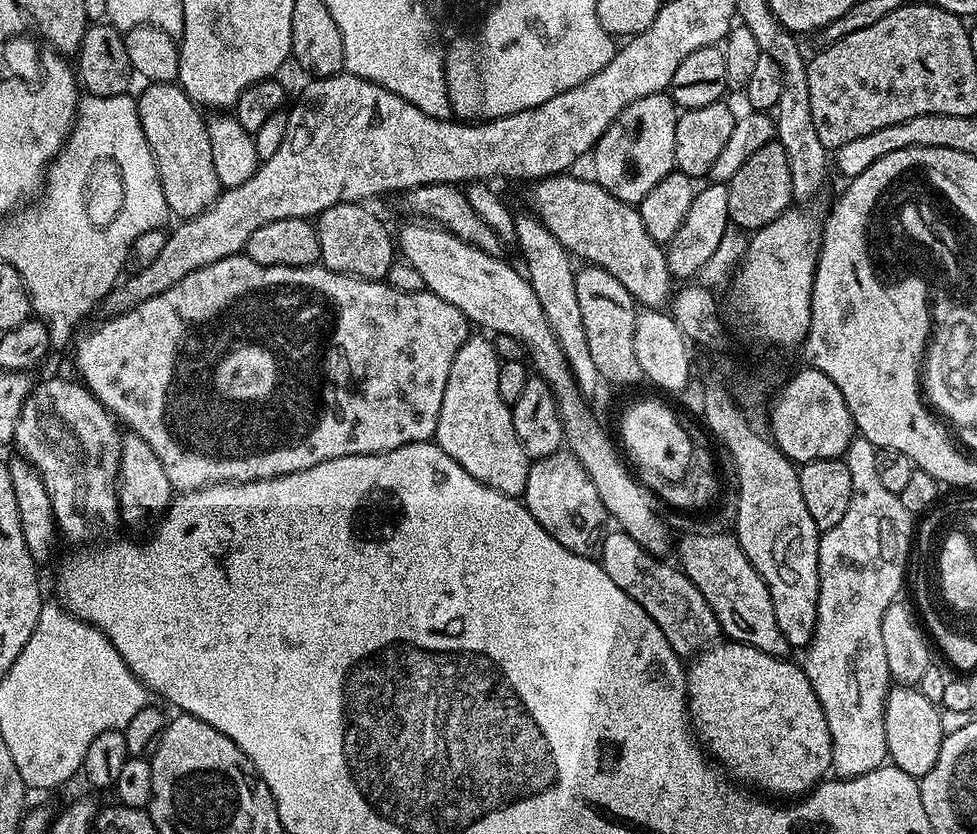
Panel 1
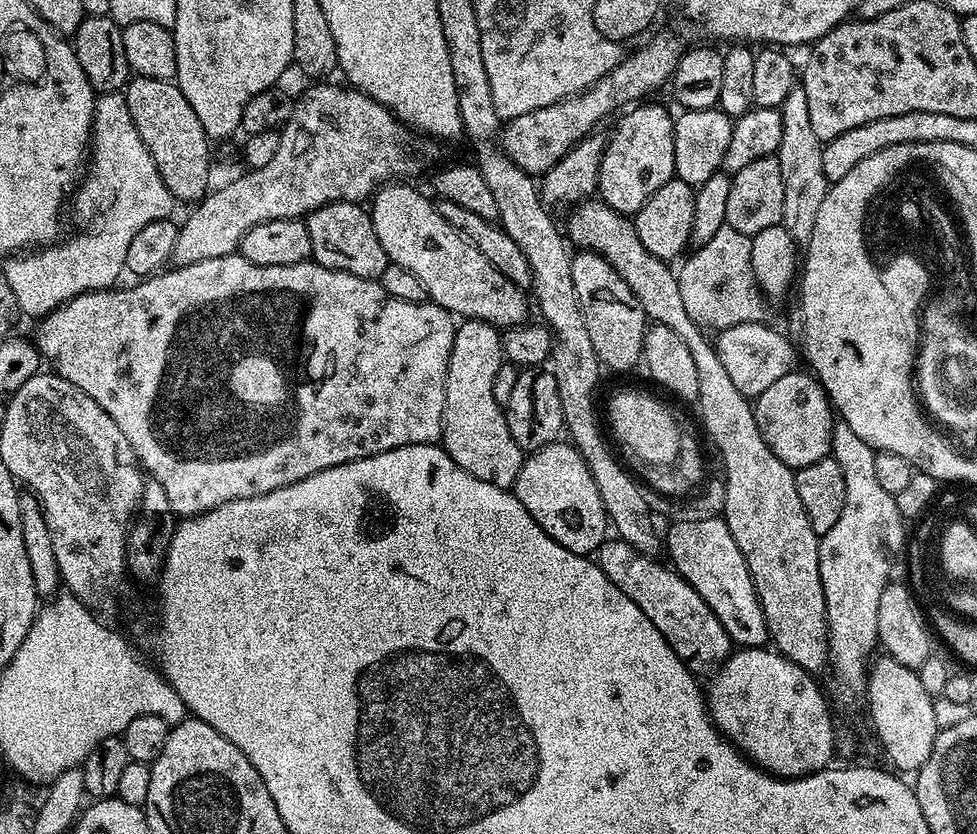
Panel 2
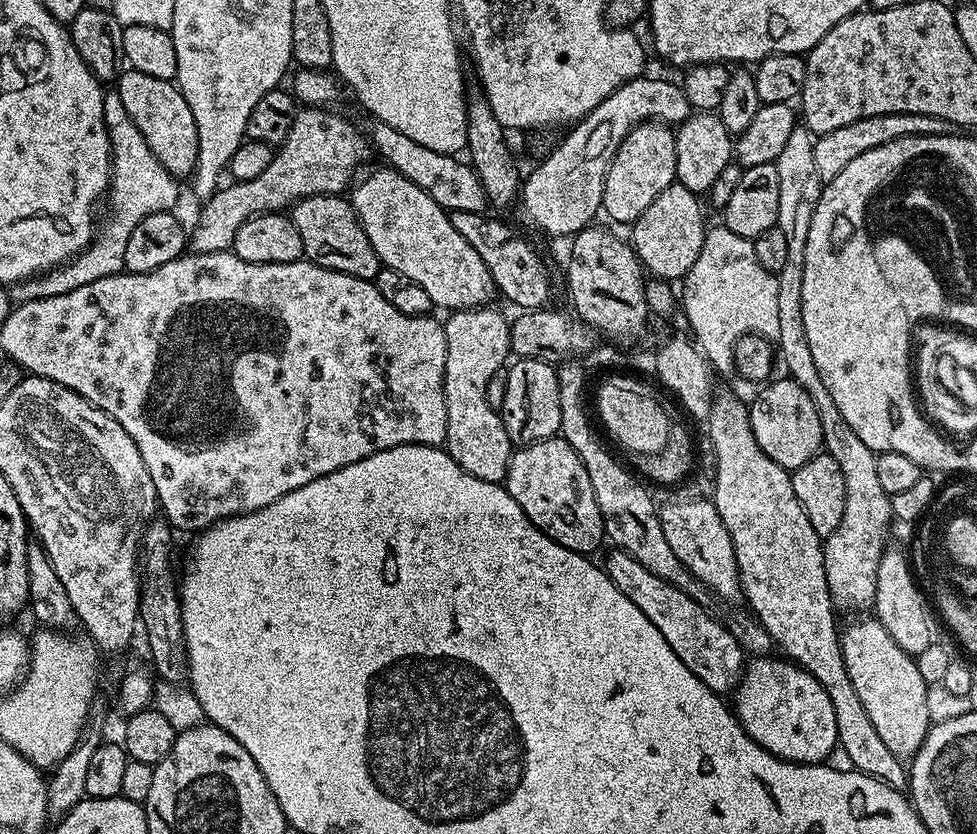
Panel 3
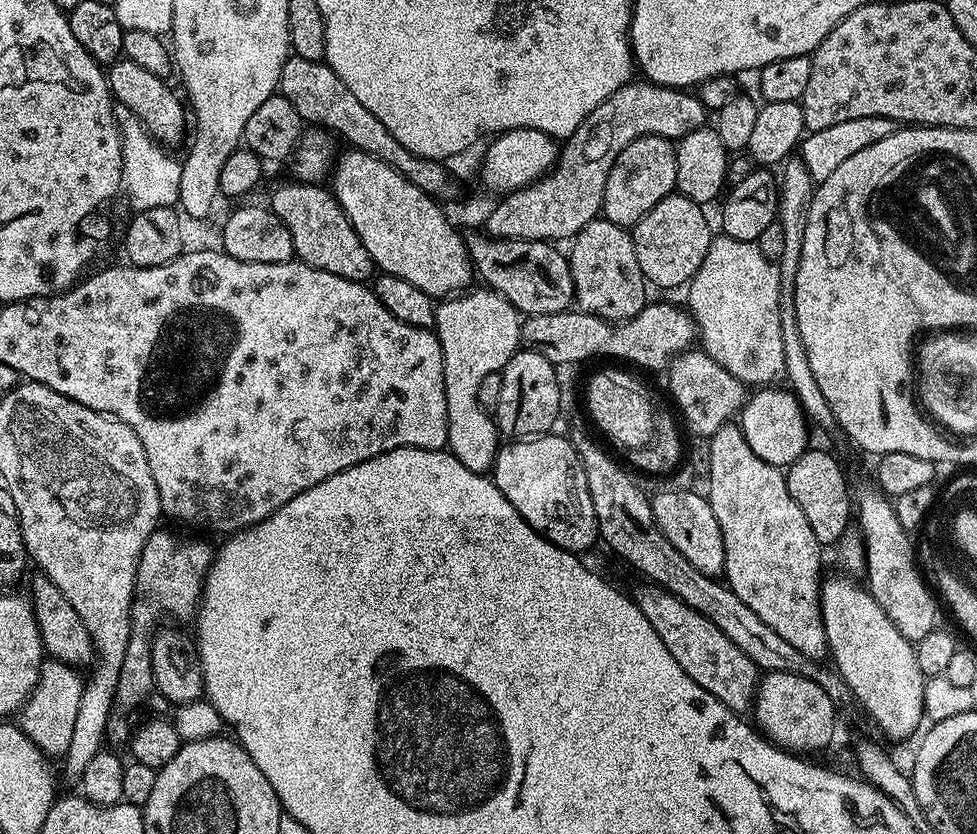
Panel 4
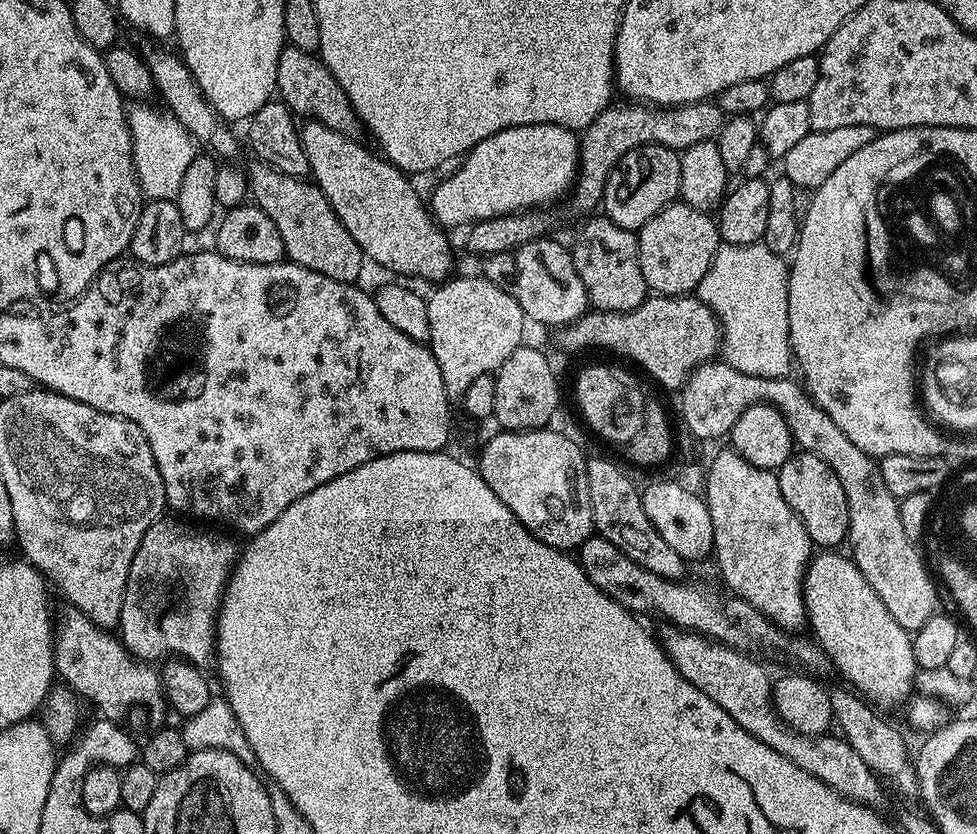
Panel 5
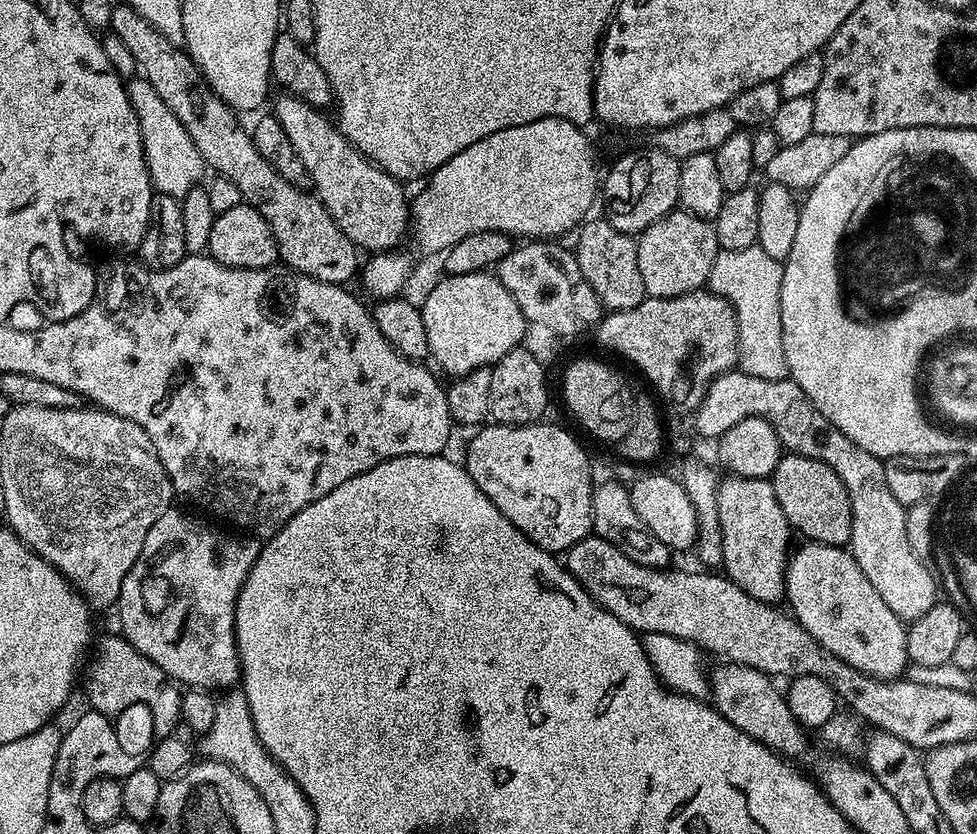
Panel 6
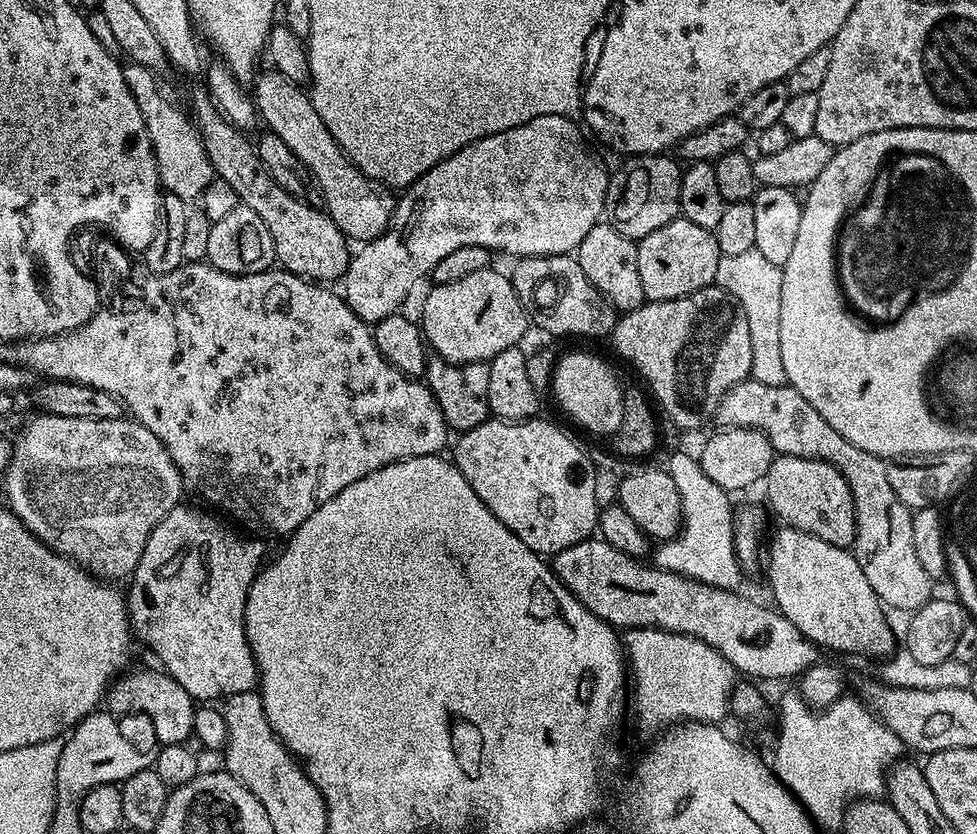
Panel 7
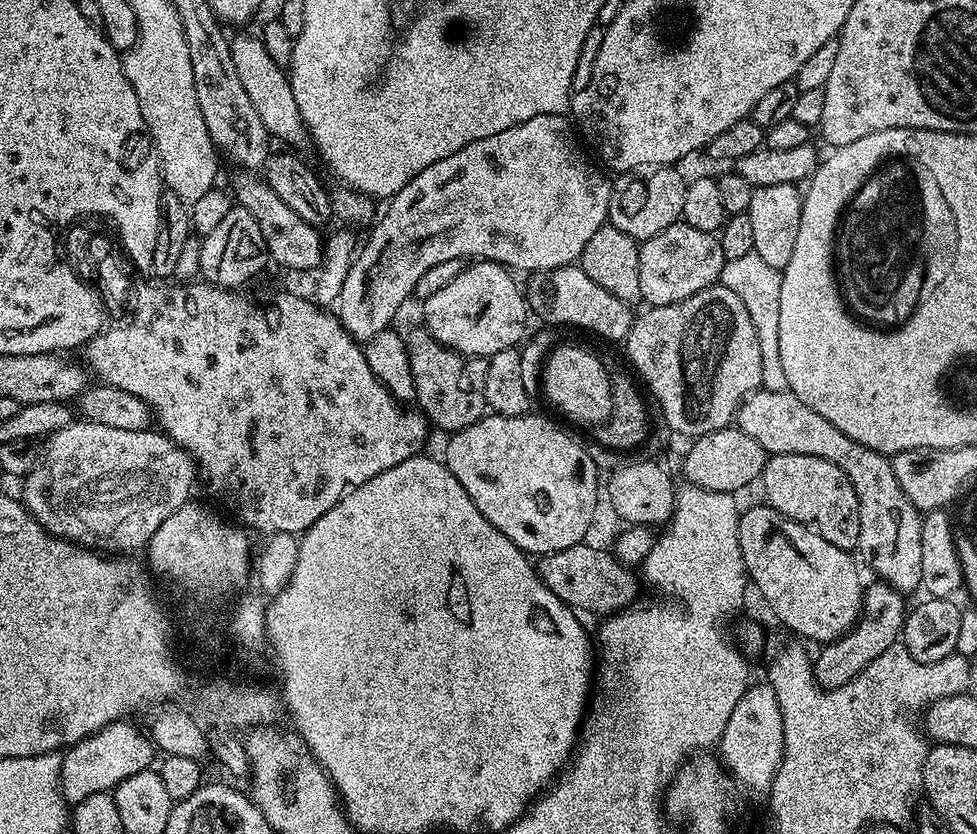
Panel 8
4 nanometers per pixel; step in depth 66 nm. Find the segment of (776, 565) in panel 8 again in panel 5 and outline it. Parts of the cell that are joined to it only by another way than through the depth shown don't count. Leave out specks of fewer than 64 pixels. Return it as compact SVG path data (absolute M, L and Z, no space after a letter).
M820 550L813 555L808 564L808 572L804 576L807 627L812 628L811 635L832 661L833 669L837 673L840 671L860 696L881 709L892 708L900 703L903 705L913 695L918 671L914 662L911 635L905 628L898 626L894 618L890 618L890 610L882 606L882 598L874 594L874 586L866 582L862 570L858 570L856 561L847 555L839 556L840 554L836 550Z

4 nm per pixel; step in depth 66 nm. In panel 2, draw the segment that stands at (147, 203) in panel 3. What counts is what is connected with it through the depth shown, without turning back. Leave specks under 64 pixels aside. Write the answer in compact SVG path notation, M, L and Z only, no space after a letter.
M100 94L96 97L96 109L92 115L92 139L90 141L90 163L86 168L86 175L80 181L75 193L74 204L76 200L76 224L80 227L80 233L77 236L72 236L61 239L59 242L53 242L47 246L41 247L39 250L28 250L23 254L16 254L7 261L8 265L3 265L2 271L6 274L6 278L10 282L10 290L14 290L14 298L16 299L16 307L21 313L24 312L28 316L36 316L35 318L43 318L53 312L55 308L60 308L67 300L78 298L87 292L102 292L111 289L117 283L116 279L119 278L120 272L125 271L124 263L126 262L126 249L130 246L130 241L136 237L138 230L144 229L149 222L158 222L159 220L169 219L173 215L172 206L174 206L174 199L171 191L166 188L165 182L162 180L162 175L159 174L155 160L151 157L150 150L147 149L146 144L138 130L134 126L134 122L128 116L128 111L124 106L118 106L113 97L108 94Z

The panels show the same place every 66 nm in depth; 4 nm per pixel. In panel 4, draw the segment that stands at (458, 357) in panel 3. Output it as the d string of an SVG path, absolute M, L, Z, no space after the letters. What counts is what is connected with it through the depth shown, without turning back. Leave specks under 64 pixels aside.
M487 286L479 287L441 299L436 306L434 331L444 355L447 451L458 458L466 470L488 474L496 463L502 437L489 409L478 402L478 386L482 386L482 381L488 375L503 372L506 362L510 362L510 358L521 347L522 316L507 298Z

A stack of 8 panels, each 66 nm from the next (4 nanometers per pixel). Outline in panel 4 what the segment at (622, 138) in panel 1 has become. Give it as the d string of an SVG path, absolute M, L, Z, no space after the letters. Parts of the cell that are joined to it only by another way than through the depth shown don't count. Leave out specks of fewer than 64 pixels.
M643 136L618 154L606 182L603 215L615 224L637 224L662 198L673 195L675 187L676 144L661 136Z

